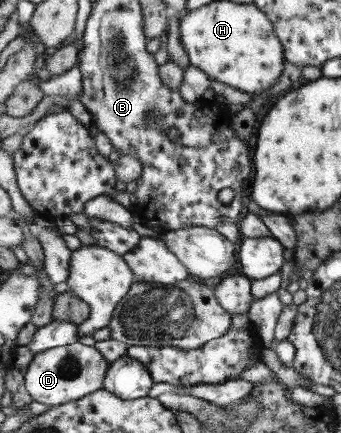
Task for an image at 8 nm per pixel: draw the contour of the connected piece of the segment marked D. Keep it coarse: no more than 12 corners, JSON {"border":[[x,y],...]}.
{"border":[[78,342],[34,355],[35,401],[52,407],[104,388],[111,362]]}

